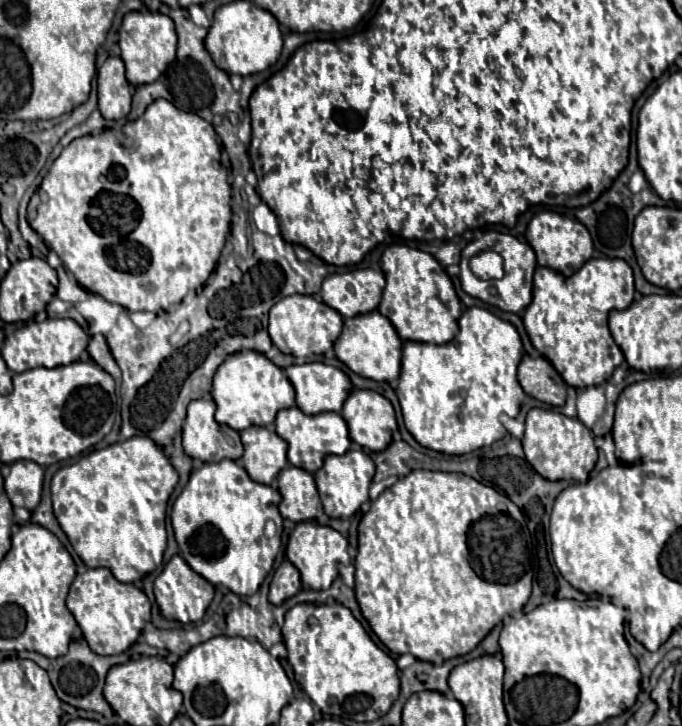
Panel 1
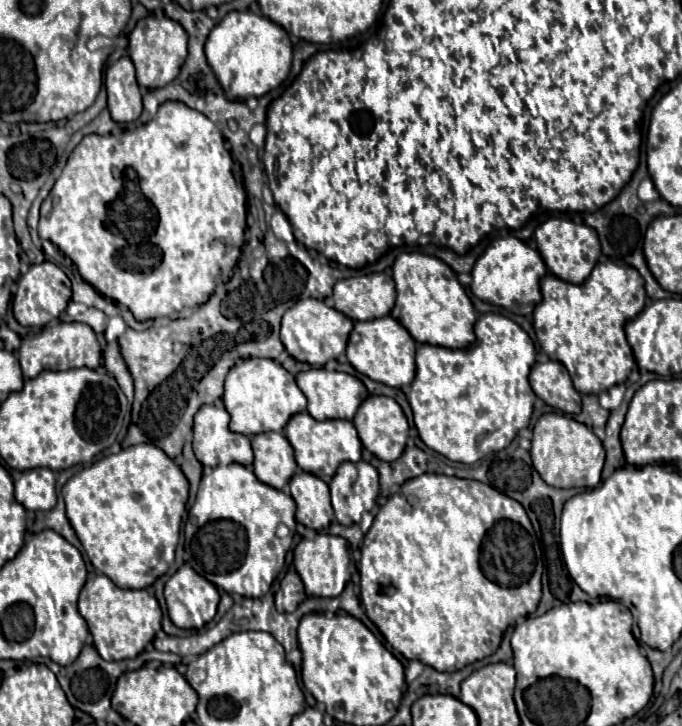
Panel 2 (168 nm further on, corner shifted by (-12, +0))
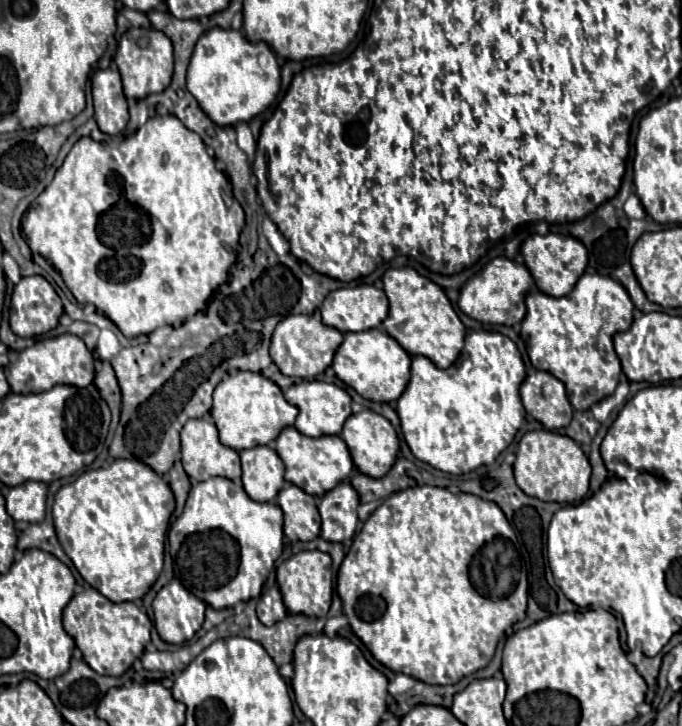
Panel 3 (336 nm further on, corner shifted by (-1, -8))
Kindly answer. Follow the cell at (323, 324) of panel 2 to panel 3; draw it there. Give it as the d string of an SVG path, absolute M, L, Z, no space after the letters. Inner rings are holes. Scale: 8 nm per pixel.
M289 315L283 321L279 321L275 327L271 339L271 359L283 375L299 377L299 379L315 379L331 365L333 355L341 345L341 341L343 335L337 329L327 327L315 315Z

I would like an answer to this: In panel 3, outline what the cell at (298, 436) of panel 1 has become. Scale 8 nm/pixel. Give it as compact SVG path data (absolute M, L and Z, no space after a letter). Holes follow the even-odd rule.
M285 427L275 439L275 451L285 463L285 479L313 497L321 497L325 491L331 491L337 483L345 481L353 469L349 449L345 441L337 435L313 439L299 433L295 427Z

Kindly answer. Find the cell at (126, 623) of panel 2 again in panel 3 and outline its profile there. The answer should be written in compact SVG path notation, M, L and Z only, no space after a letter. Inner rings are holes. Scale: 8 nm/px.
M91 587L77 593L63 611L63 629L75 639L83 653L83 661L99 675L123 675L151 641L151 627L147 613L143 613L135 603L111 603Z

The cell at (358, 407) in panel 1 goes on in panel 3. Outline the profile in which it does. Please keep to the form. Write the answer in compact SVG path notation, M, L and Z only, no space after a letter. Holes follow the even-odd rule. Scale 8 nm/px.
M363 409L359 413L353 413L347 421L345 421L345 427L341 431L341 437L343 441L347 443L349 451L351 451L351 457L353 457L353 463L355 467L363 473L363 475L369 475L369 477L383 477L395 463L397 459L397 451L399 451L399 439L397 439L397 433L393 429L393 425L379 413L375 411L369 411L369 409Z

